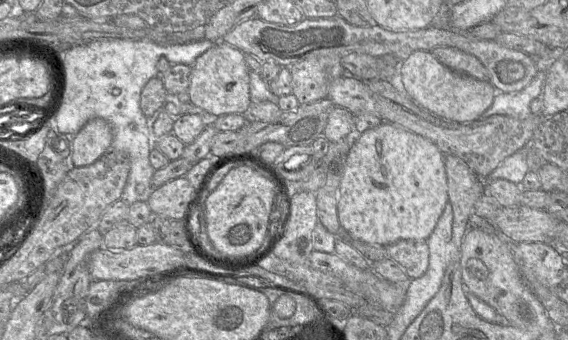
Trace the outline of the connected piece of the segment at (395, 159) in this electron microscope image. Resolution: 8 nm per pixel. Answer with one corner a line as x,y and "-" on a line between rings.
397,124
380,125
354,135
338,189
341,228
359,241
388,246
399,240
427,240
449,202
445,156
429,139

